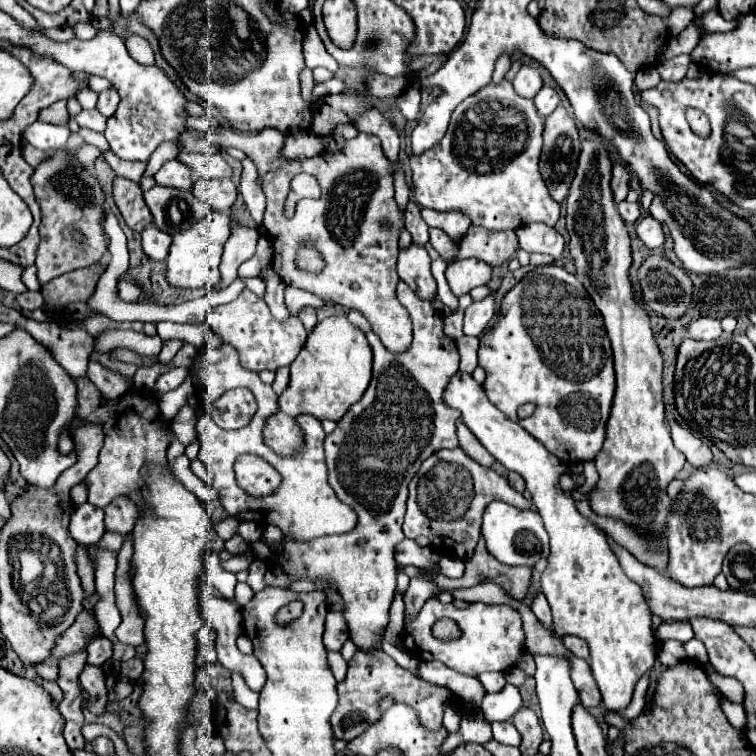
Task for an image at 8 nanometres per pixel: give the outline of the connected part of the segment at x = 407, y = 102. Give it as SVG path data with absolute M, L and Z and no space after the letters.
M411 87L411 91L407 91L407 95L399 95L399 99L395 99L395 105L405 115L405 119L415 121L419 107L421 107L421 91Z

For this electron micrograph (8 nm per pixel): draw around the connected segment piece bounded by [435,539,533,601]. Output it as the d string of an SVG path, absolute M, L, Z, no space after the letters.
M479 539L473 557L467 561L465 575L461 579L447 579L435 569L435 579L441 589L451 587L473 587L481 581L497 583L509 597L523 601L531 589L531 575L533 567L511 567L499 563L495 557L489 555L483 539Z

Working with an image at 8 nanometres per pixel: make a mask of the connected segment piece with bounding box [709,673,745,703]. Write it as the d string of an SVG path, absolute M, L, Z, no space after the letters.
M709 673L709 677L711 677L711 683L715 683L719 687L719 691L723 691L731 703L743 703L745 701L743 685L735 677L723 677L717 673Z

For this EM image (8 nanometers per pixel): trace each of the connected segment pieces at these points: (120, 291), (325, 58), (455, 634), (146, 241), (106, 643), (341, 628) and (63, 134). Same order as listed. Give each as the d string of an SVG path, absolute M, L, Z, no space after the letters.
M117 279L117 297L125 303L135 303L141 297L141 289L125 279Z
M305 25L305 37L303 37L303 55L305 55L305 65L309 69L315 69L315 67L325 67L325 69L331 69L333 73L337 71L337 63L335 59L327 53L321 37L317 35L315 27L313 25Z
M439 619L435 625L433 625L433 635L437 639L459 639L461 637L461 629L457 627L457 623L453 623L451 619Z
M149 225L143 233L143 251L151 261L163 261L167 257L169 245L171 245L171 237L163 231L157 231L157 227Z
M99 637L89 643L87 647L87 665L97 665L101 667L107 659L111 659L111 641L105 637Z
M329 611L327 623L325 623L325 633L323 633L323 645L327 651L341 651L343 643L349 639L347 623L341 611Z
M37 121L31 127L27 127L27 131L23 133L23 139L29 141L33 147L43 149L43 151L65 147L65 143L69 139L69 127Z

